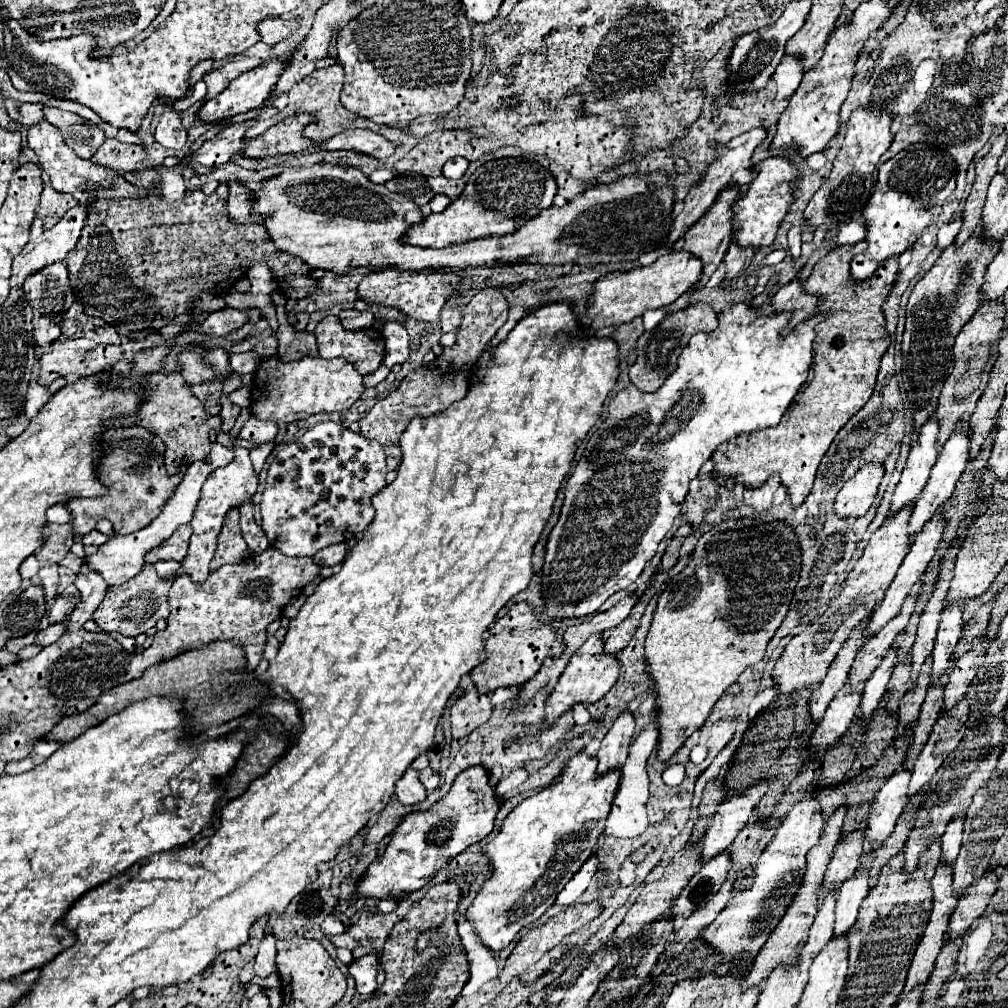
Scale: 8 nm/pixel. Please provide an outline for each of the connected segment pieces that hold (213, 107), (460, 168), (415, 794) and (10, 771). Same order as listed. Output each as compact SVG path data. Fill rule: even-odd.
M289 49L289 51L283 53L281 57L271 57L271 59L263 61L259 67L255 67L255 69L251 69L251 71L239 75L235 81L231 81L231 85L229 85L223 93L219 93L215 99L207 101L207 103L199 109L199 119L203 119L205 123L209 123L209 121L225 121L225 119L235 117L235 115L239 115L239 113L247 113L247 111L251 111L251 109L259 109L259 107L271 97L273 87L277 85L281 73L283 73L283 69L285 69L285 65L289 65L289 61L291 61L291 57L293 57L293 51L295 51L295 49Z
M455 157L455 159L451 159L451 161L445 163L445 167L443 167L443 175L445 175L447 179L459 179L459 177L465 175L467 165L469 165L467 159L463 159L463 157Z
M413 767L407 769L407 773L397 781L395 795L403 805L419 805L421 801L425 801L427 793L425 793L425 787L419 781L417 769L413 769Z
M27 757L27 759L21 759L21 761L7 763L7 767L5 767L5 773L7 773L7 775L17 775L17 773L31 771L33 767L37 767L37 761L35 761L33 757Z

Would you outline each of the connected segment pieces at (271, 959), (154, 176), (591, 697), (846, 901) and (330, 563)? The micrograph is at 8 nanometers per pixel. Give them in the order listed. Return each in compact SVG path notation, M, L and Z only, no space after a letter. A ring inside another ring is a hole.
M269 933L261 941L259 953L255 957L255 975L271 975L271 973L275 973L277 971L277 967L275 967L275 955L277 955L275 937Z
M141 169L141 171L131 171L131 173L121 173L121 175L137 187L149 189L151 185L159 185L159 173L155 173L153 169Z
M595 633L591 635L585 645L571 657L569 665L565 667L557 687L553 689L553 693L547 699L547 723L555 723L559 719L561 713L565 713L567 709L571 709L577 703L597 703L617 681L619 677L619 657L617 655L607 655L603 651L603 633Z
M871 861L863 863L863 869L839 887L837 909L835 909L835 915L837 915L835 937L841 937L843 933L847 933L851 929L851 925L855 923L861 901L869 893L869 869L871 869Z
M337 543L337 545L331 545L327 549L321 549L313 557L313 561L317 565L321 565L321 567L335 567L345 559L345 555L347 555L347 545L345 543Z

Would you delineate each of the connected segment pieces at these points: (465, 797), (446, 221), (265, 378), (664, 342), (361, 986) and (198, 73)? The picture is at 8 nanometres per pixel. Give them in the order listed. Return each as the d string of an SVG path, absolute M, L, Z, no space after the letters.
M479 765L465 769L457 775L453 787L443 799L425 811L417 809L409 813L397 825L383 857L369 865L357 891L363 897L377 899L399 899L407 893L419 891L439 869L443 869L453 859L453 855L459 855L473 843L479 843L493 831L493 821L499 809L501 801L489 781L489 773Z
M525 157L493 159L473 171L459 199L455 199L443 213L433 213L419 225L413 225L403 241L421 247L449 247L479 237L507 235L551 207L555 193L557 181L541 163Z
M271 357L263 361L255 373L251 411L263 421L277 421L279 427L285 427L315 413L349 409L363 391L363 375L359 375L347 359L327 361L321 357L303 357L301 361L283 363L279 357Z
M693 303L687 309L671 311L663 317L663 321L649 333L643 333L637 341L637 361L629 369L629 379L639 391L657 391L665 377L677 369L677 359L691 335L699 331L713 331L717 325L717 313L707 303Z
M369 953L349 963L349 973L357 983L357 991L371 995L377 990L378 957Z
M205 60L205 61L199 62L191 70L191 77L189 78L189 83L190 83L189 89L191 89L191 85L193 85L193 87L194 87L196 82L198 82L199 80L202 79L204 73L208 73L211 70L215 70L215 69L211 69L211 67L213 67L213 65L217 65L217 67L215 67L215 69L218 69L219 67L222 66L222 60L217 60L217 61Z

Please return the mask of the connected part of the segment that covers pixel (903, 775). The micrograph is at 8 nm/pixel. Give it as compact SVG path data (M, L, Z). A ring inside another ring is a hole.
M899 769L881 787L877 801L871 803L871 807L869 807L871 815L867 819L865 841L881 845L891 835L897 817L903 813L905 805L909 803L909 793L907 793L909 781L911 781L911 771Z

